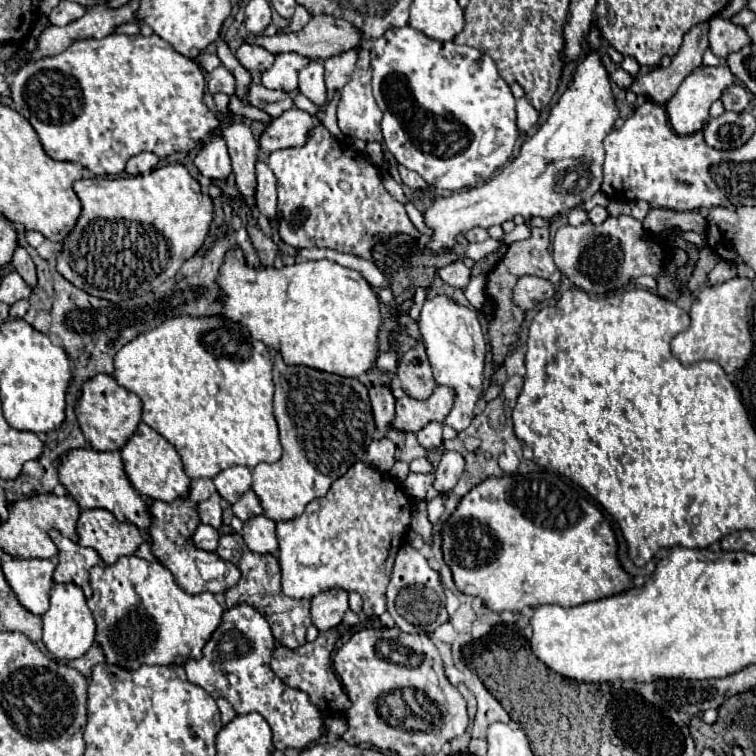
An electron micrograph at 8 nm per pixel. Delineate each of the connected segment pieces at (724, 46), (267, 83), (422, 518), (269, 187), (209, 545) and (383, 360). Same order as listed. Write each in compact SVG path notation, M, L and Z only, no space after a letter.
M713 18L709 28L709 48L715 56L725 60L731 52L739 52L743 46L747 46L751 38L747 36L745 28L733 24L731 20Z
M297 52L277 54L273 68L269 68L269 70L263 72L261 84L265 88L269 88L269 90L283 90L283 92L297 90L297 74L309 62L311 60L307 56L301 56Z
M425 500L415 502L413 520L411 520L409 528L411 528L411 532L421 534L427 544L431 544L431 522L429 522L429 518L427 518L427 502L425 502Z
M257 162L257 208L269 220L277 218L277 190L275 174L265 162Z
M199 524L199 528L195 530L193 540L195 540L195 546L197 546L197 548L215 552L215 550L217 550L217 542L219 542L219 532L217 532L213 526Z
M391 348L389 352L379 354L375 366L377 366L381 372L393 372L393 370L397 368L397 354L395 354L395 350Z

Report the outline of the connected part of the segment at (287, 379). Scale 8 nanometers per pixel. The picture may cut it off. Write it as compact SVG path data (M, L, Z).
M279 352L273 360L275 402L283 456L275 464L253 468L253 490L261 498L265 516L279 522L299 516L305 506L325 496L329 486L349 466L365 460L365 450L375 436L375 422L367 388L357 378L343 378L307 366L289 366Z

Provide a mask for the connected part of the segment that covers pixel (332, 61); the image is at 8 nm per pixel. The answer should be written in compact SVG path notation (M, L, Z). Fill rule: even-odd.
M347 50L325 60L325 82L329 90L341 90L353 76L357 50Z

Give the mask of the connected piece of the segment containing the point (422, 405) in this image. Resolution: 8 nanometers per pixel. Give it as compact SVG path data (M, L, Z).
M437 386L431 398L415 400L403 396L397 400L393 428L403 432L419 432L429 422L443 422L453 406L453 388Z

